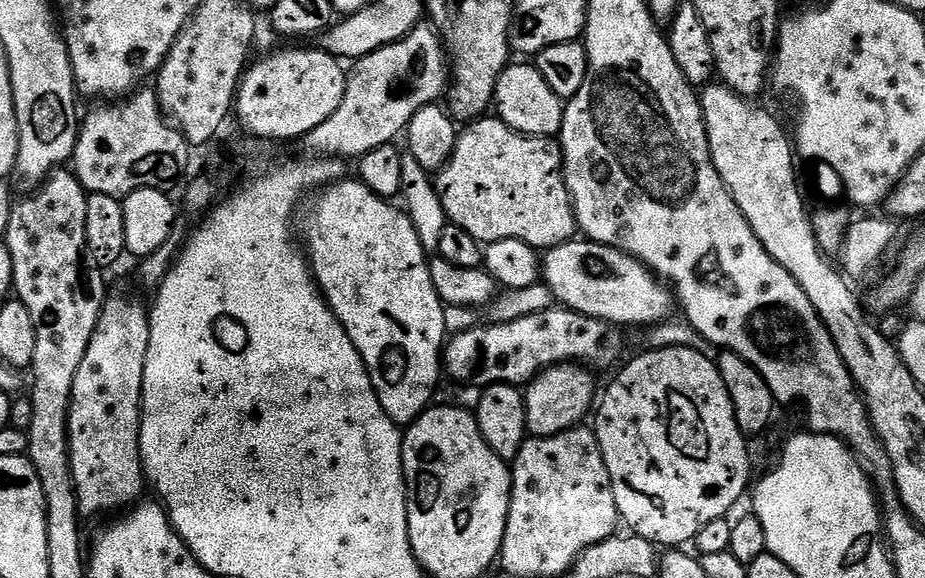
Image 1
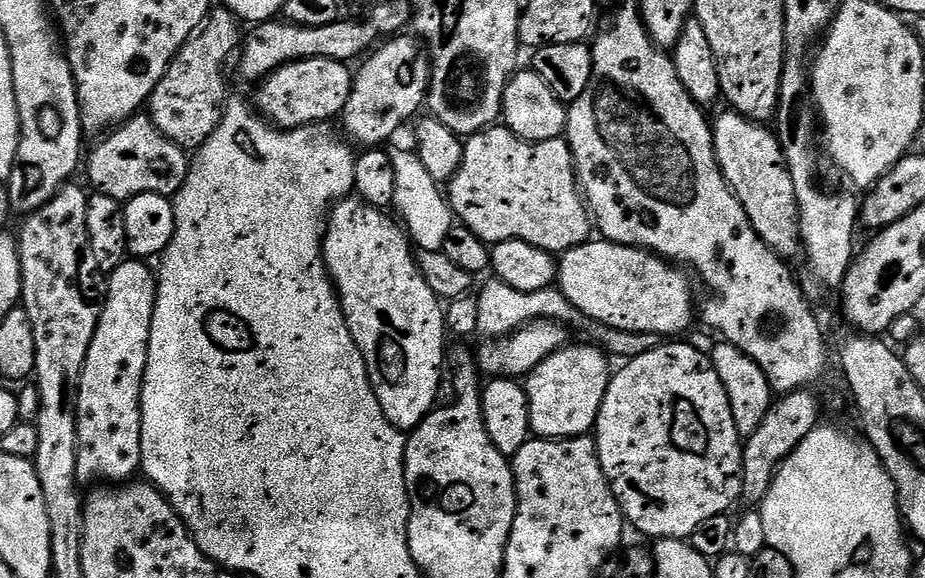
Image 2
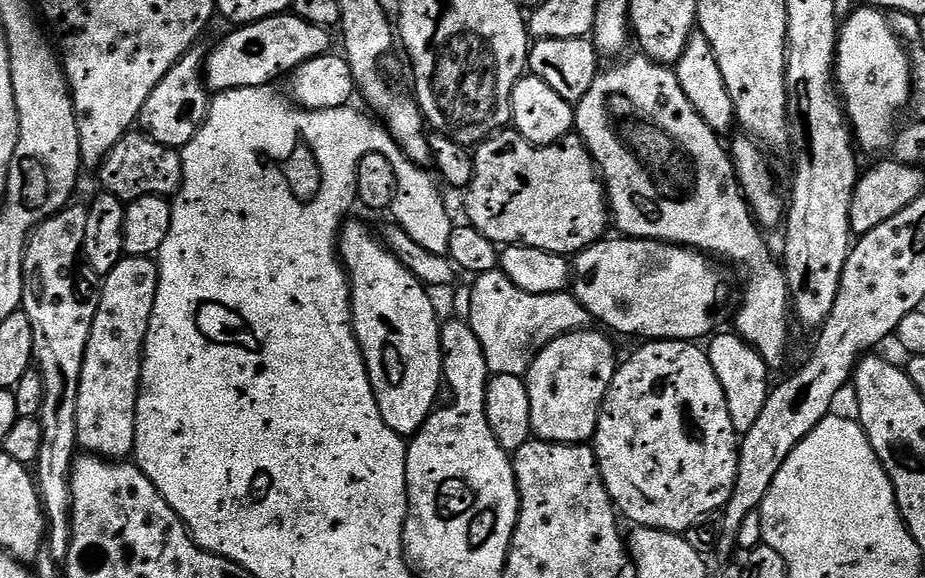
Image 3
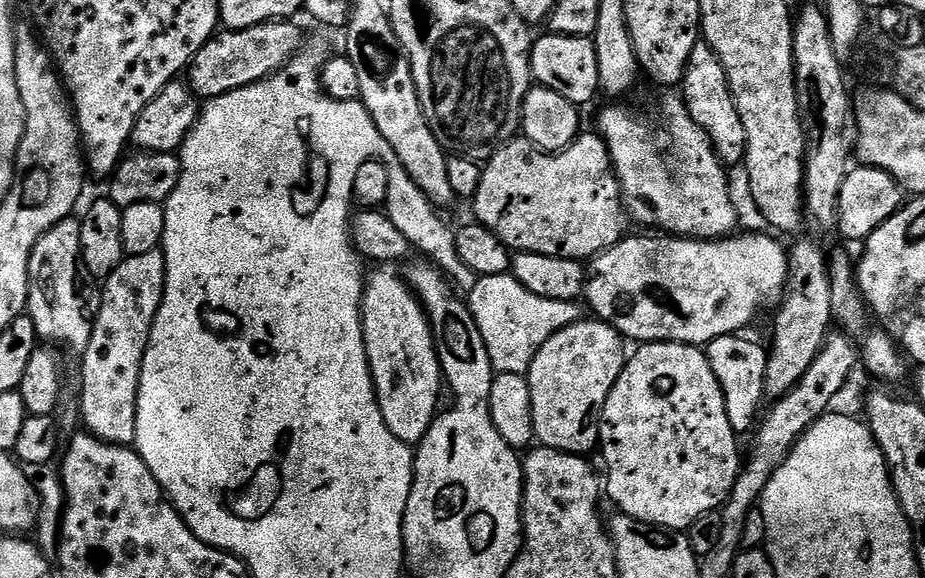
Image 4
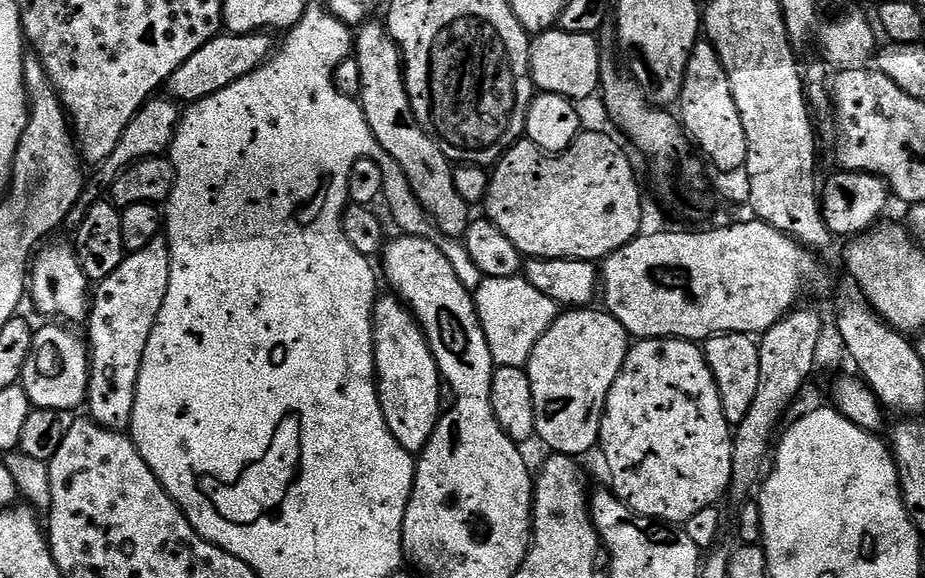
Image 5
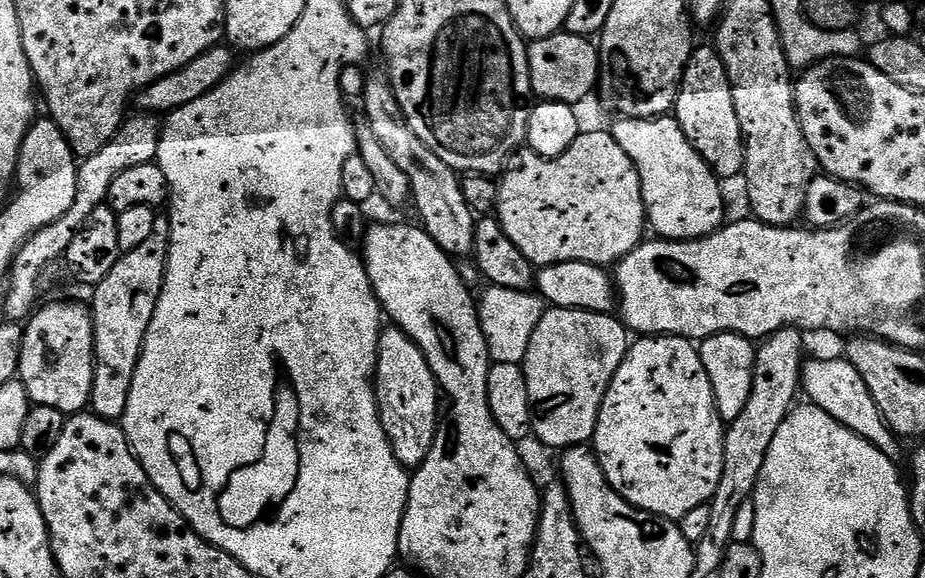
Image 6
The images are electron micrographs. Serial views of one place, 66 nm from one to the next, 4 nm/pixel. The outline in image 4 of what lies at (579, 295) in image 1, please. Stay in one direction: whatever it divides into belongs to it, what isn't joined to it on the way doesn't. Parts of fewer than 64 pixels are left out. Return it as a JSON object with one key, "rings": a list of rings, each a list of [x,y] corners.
{"rings":[[[748,232],[745,236],[740,236],[741,234],[729,234],[719,240],[697,240],[695,238],[681,238],[671,234],[644,234],[648,236],[632,236],[632,234],[625,235],[623,240],[618,241],[614,246],[610,246],[604,252],[599,252],[597,256],[592,257],[591,260],[587,261],[586,264],[586,275],[584,278],[584,295],[583,299],[588,300],[588,304],[593,308],[595,315],[599,319],[603,320],[605,324],[612,325],[617,332],[620,333],[621,337],[627,338],[629,341],[636,340],[640,344],[658,344],[662,340],[671,340],[674,344],[695,344],[697,346],[706,346],[714,338],[722,338],[723,336],[731,336],[733,334],[739,333],[741,330],[744,330],[744,327],[767,306],[768,303],[773,300],[773,302],[779,301],[781,299],[782,293],[788,283],[788,252],[786,248],[783,248],[778,241],[775,240],[772,236],[763,236],[760,232]]]}

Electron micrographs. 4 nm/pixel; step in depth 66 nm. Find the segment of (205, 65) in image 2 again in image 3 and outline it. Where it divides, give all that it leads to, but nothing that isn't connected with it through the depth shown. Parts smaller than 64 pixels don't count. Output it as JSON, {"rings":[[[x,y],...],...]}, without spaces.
{"rings":[[[192,47],[186,55],[175,64],[169,72],[154,86],[150,98],[146,98],[146,106],[142,106],[138,128],[143,135],[167,148],[185,148],[198,134],[208,116],[210,92],[204,83],[205,49]]]}

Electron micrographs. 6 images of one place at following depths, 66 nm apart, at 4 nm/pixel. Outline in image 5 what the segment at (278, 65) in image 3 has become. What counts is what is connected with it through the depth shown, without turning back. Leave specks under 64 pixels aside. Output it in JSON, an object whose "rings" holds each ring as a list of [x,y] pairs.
{"rings":[[[251,32],[241,36],[221,34],[215,36],[206,46],[194,50],[190,58],[169,78],[166,85],[166,92],[171,99],[187,106],[206,98],[210,94],[218,94],[218,90],[226,90],[234,82],[246,78],[259,64],[264,63],[274,51],[271,35],[264,32]]]}

